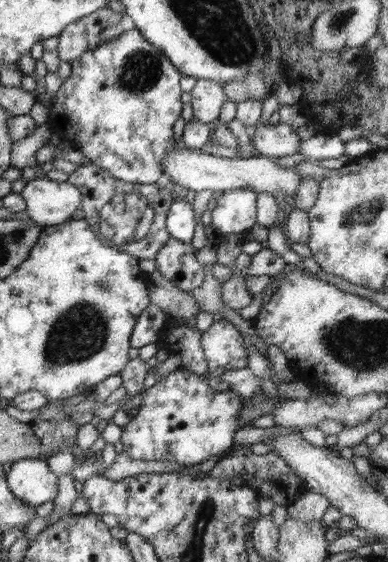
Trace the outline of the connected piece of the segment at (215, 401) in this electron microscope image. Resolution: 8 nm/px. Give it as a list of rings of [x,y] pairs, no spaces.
[[[179,367],[177,370],[171,372],[171,374],[163,376],[161,381],[143,392],[143,401],[141,407],[139,407],[139,411],[137,411],[137,415],[123,427],[122,437],[120,439],[124,445],[123,453],[126,453],[131,459],[135,459],[135,461],[176,461],[177,463],[181,463],[181,465],[197,465],[211,459],[211,457],[215,457],[215,455],[223,454],[234,445],[233,435],[235,435],[235,431],[241,429],[241,399],[243,398],[231,390],[229,390],[229,393],[213,391],[205,383],[205,377],[197,376],[183,369],[183,367]]]

